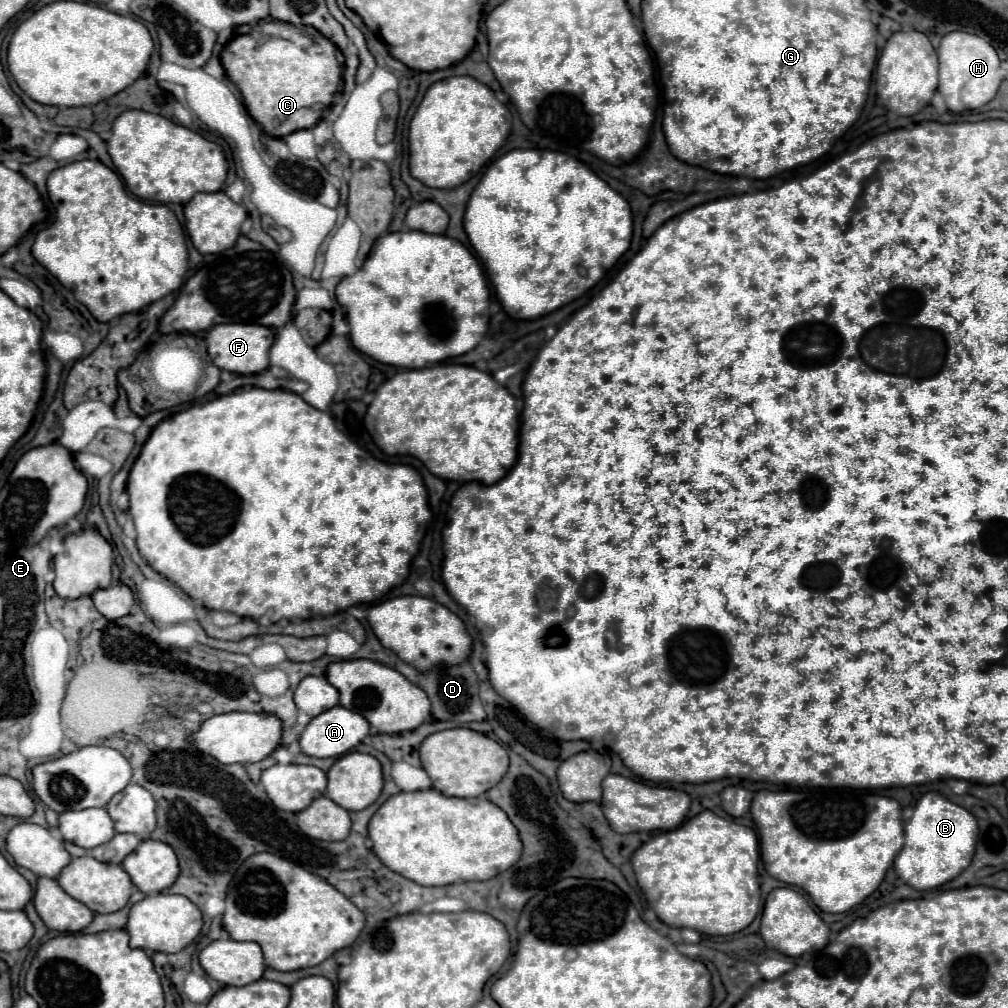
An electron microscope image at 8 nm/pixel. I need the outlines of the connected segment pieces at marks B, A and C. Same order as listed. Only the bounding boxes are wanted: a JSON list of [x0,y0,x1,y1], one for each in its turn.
[[894,792,978,890],[300,706,370,758],[220,24,342,138]]

